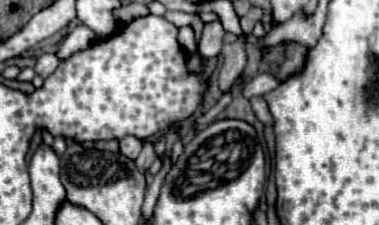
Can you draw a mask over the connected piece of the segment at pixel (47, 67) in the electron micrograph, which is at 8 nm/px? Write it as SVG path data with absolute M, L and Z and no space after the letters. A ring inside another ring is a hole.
M44 52L44 54L38 58L34 70L36 70L36 74L40 74L42 78L48 78L48 76L56 70L58 62L60 62L60 60L58 60L56 54L48 54L48 52Z

